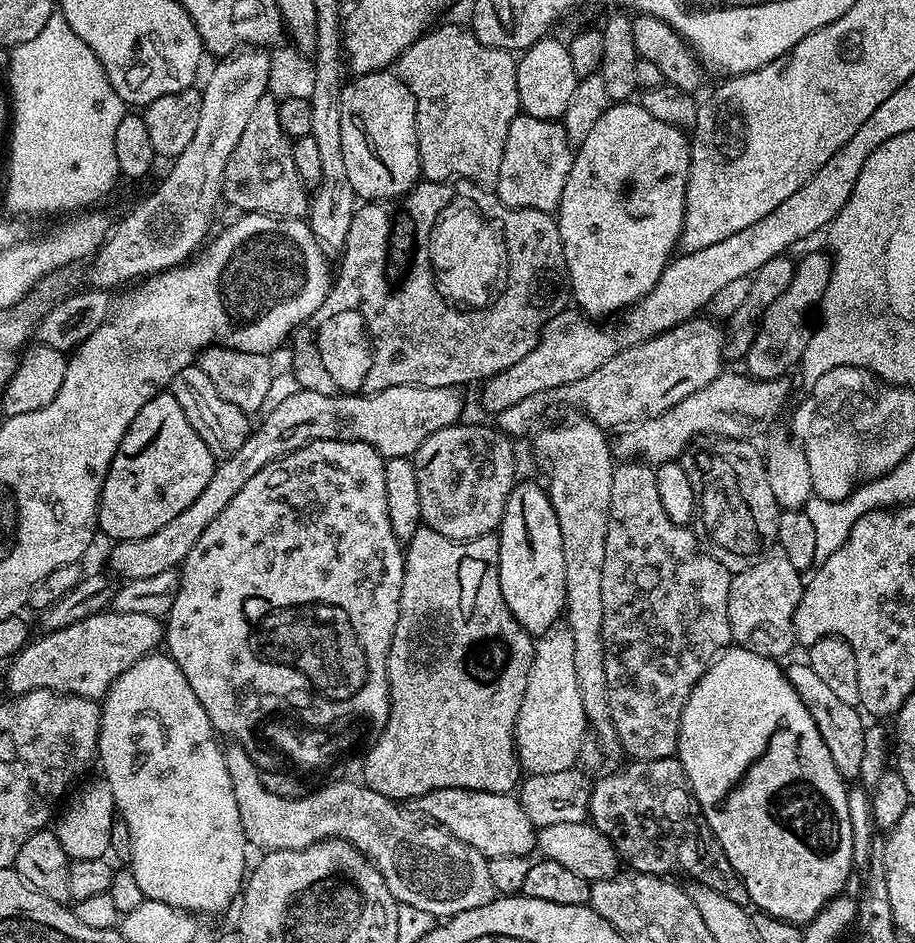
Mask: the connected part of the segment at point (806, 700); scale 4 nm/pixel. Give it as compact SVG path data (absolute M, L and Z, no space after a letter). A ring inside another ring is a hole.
M807 662L787 665L788 681L798 690L798 698L810 710L810 718L818 726L818 734L822 734L822 742L826 742L826 750L830 750L830 758L834 758L834 766L838 766L845 781L853 782L860 776L864 768L864 755L868 752L868 736L864 733L864 720L861 709L841 702L829 688L814 674Z

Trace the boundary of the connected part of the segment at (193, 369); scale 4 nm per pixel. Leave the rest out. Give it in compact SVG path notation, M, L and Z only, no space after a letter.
M195 363L187 364L185 368L178 370L178 374L174 374L170 391L178 406L182 406L182 414L186 414L190 426L194 426L198 438L206 442L210 454L217 461L230 458L230 454L235 454L242 447L242 442L246 442L250 431L249 413L238 410L234 402L226 402L226 398L222 398L222 394L214 390L214 382L210 382L210 378L206 378L206 374L202 374Z

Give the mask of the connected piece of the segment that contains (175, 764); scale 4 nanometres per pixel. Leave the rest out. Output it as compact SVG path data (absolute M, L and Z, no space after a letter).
M149 654L143 656L138 662L134 662L134 666L130 666L130 670L123 672L112 683L112 689L108 691L108 695L103 697L100 710L98 764L104 767L102 776L108 781L110 790L114 794L119 819L124 820L130 830L132 844L130 871L134 874L134 878L138 878L138 886L142 886L142 894L145 898L166 902L189 914L220 912L223 908L230 907L232 899L234 899L234 904L237 897L241 895L242 885L246 880L244 863L248 860L250 845L242 830L242 818L238 818L238 802L234 802L234 786L230 786L230 770L228 769L226 752L223 747L220 749L219 742L221 743L218 739L218 733L212 727L206 710L202 710L202 702L198 702L194 690L190 690L190 682L186 682L186 674L182 674L182 670L178 670L176 663L167 654Z

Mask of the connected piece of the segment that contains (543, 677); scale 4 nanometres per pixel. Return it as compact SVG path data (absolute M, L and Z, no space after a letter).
M557 626L539 637L532 649L530 678L526 678L526 694L516 719L516 757L520 759L521 769L537 776L558 774L558 770L577 767L582 742L589 728L588 716L582 706L582 694L578 690L578 673L574 670L574 638L567 627Z

